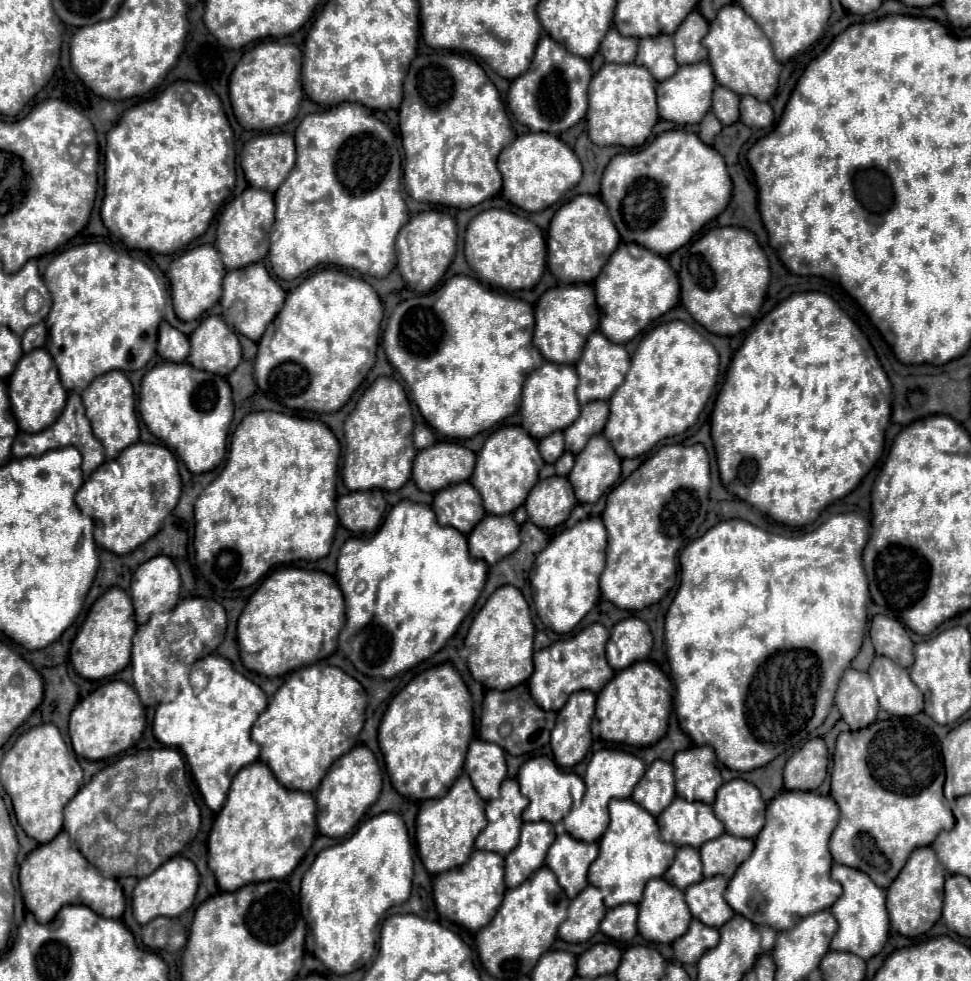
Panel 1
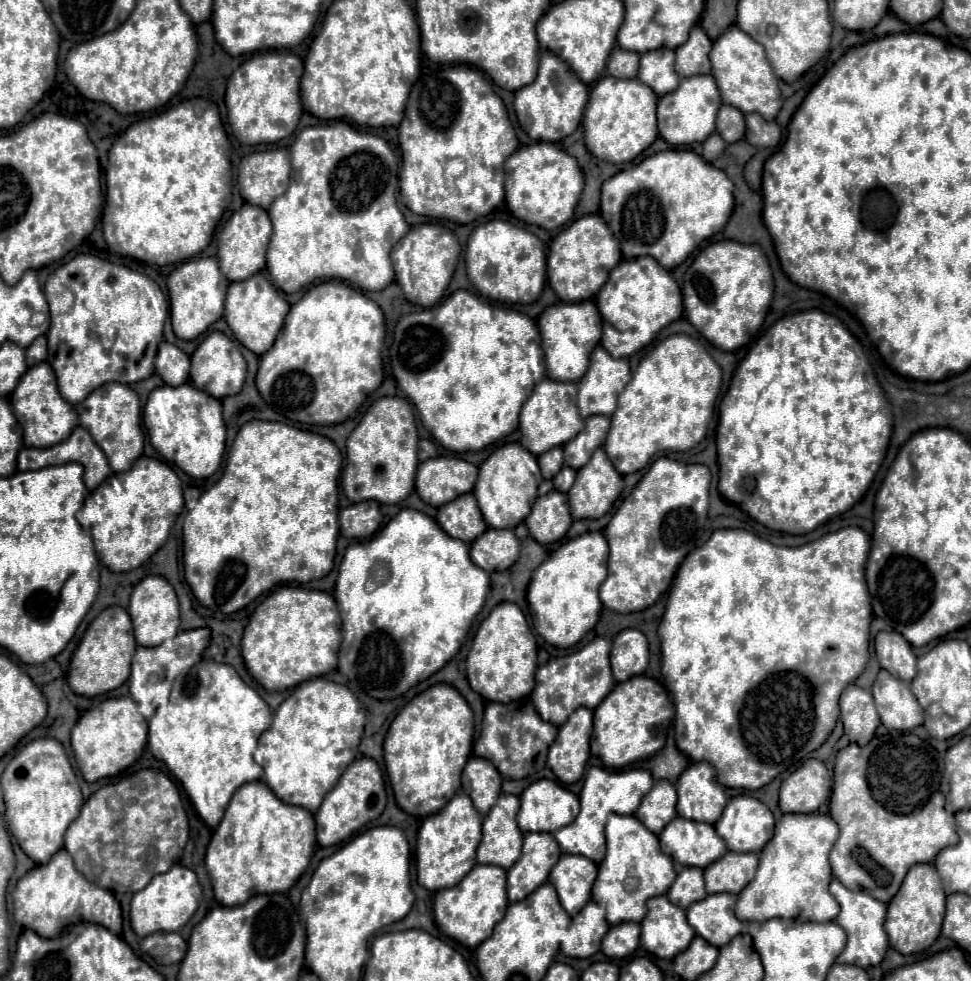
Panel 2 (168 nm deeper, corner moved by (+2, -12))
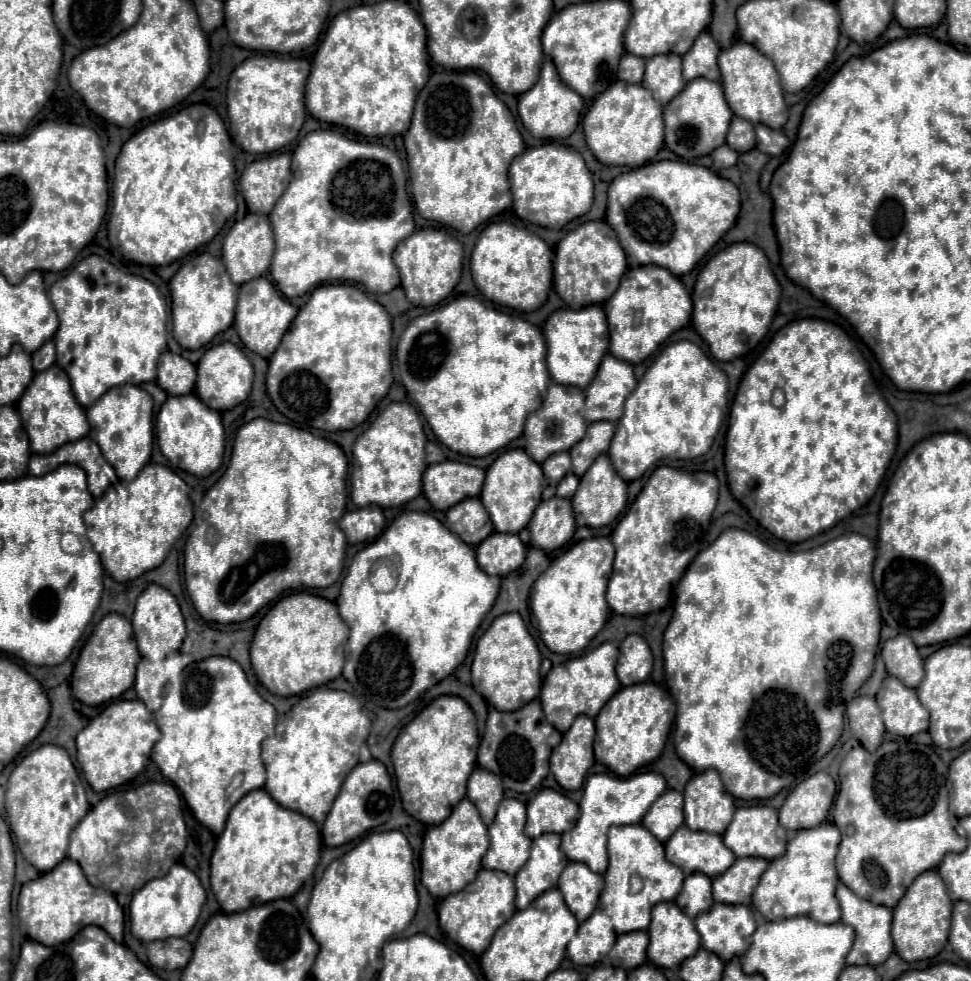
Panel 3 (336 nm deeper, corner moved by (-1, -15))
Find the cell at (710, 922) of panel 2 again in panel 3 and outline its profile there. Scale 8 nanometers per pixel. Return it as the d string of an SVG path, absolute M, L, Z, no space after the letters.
M712 904L710 910L694 920L702 946L718 954L724 962L732 956L744 956L756 930L752 910L742 904Z

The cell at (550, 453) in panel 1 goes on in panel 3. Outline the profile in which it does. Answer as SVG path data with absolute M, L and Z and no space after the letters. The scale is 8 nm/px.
M558 452L554 456L548 456L542 462L542 470L544 470L546 482L556 486L570 470L570 456L568 456L568 452Z

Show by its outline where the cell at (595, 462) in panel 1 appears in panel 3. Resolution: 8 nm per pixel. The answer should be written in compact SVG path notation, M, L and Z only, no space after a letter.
M602 454L594 460L594 464L588 468L588 472L580 478L580 486L572 498L574 514L576 514L576 524L578 526L590 526L590 528L600 528L608 526L616 516L624 510L626 506L626 482L614 472L608 454Z

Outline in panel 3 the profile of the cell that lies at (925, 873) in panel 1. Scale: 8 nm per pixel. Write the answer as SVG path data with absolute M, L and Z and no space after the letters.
M936 870L922 872L906 890L902 900L894 906L894 920L892 920L892 940L896 954L906 962L934 958L948 940L950 928L950 912L952 900L948 896L946 886Z

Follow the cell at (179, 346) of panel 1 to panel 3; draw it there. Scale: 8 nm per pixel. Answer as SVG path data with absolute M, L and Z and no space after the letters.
M164 352L158 360L158 386L170 396L182 396L194 390L196 366L174 352Z

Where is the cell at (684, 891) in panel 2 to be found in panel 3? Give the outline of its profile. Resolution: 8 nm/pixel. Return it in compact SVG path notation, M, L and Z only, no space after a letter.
M694 872L686 876L684 886L676 898L678 908L682 908L682 912L686 912L686 916L690 918L698 916L698 912L706 912L714 902L710 884L712 880L702 872Z

